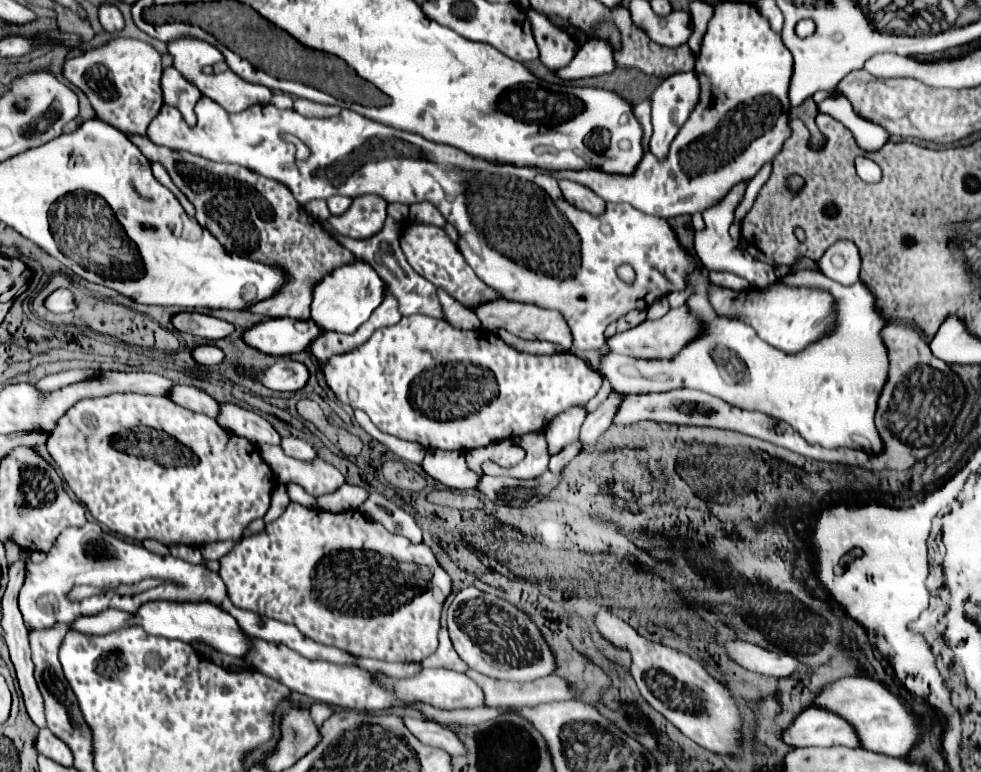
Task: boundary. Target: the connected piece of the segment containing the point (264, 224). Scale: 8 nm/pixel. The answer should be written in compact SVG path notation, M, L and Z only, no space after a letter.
M130 136L130 140L150 162L160 162L168 170L174 184L194 204L198 224L218 238L228 252L264 264L284 266L292 282L284 286L280 294L262 300L248 310L270 318L310 320L312 282L324 278L324 274L330 274L334 268L352 262L354 254L324 230L324 226L296 202L284 184L262 178L236 164L216 164L190 152L156 146L146 136Z

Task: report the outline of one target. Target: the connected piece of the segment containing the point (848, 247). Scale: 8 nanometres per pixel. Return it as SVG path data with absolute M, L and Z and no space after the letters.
M838 240L832 244L824 256L816 262L820 272L844 286L858 282L860 278L860 254L856 244L850 240Z

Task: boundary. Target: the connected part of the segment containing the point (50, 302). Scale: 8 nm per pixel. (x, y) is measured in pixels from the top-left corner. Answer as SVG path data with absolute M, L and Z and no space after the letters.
M60 288L46 298L46 308L50 312L72 312L76 310L76 298L70 290Z

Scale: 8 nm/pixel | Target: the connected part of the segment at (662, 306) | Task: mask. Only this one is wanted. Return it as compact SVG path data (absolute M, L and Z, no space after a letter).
M662 298L662 300L658 300L658 304L652 304L652 306L648 308L648 320L658 320L658 318L662 318L668 310L670 310L670 308L668 308L668 300Z

